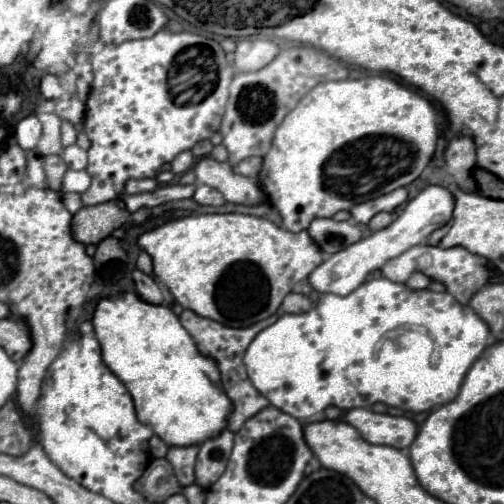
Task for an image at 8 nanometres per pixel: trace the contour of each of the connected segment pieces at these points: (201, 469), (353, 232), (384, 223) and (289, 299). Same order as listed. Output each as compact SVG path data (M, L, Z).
M227 428L215 438L209 438L201 444L195 464L195 482L201 488L209 488L223 474L231 448L233 448L233 432L229 432Z
M333 218L313 220L307 232L323 254L335 254L361 240L361 228L357 224L337 222Z
M379 212L379 214L375 214L375 216L371 218L371 222L369 222L367 226L369 226L369 230L377 232L377 230L387 228L391 222L393 222L393 216L391 216L389 212Z
M291 292L291 294L287 294L285 300L283 300L283 310L285 310L285 312L299 314L299 312L307 312L307 308L311 308L311 300L309 300L305 294Z

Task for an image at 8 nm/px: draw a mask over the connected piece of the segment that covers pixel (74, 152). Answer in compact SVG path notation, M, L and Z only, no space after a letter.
M77 144L67 146L63 152L63 162L71 170L85 170L87 168L87 152L81 150Z

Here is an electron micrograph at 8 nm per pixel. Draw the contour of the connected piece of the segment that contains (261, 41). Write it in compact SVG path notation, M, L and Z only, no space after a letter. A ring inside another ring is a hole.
M247 38L237 44L235 50L235 68L239 72L253 72L267 66L277 54L281 46L269 38Z

